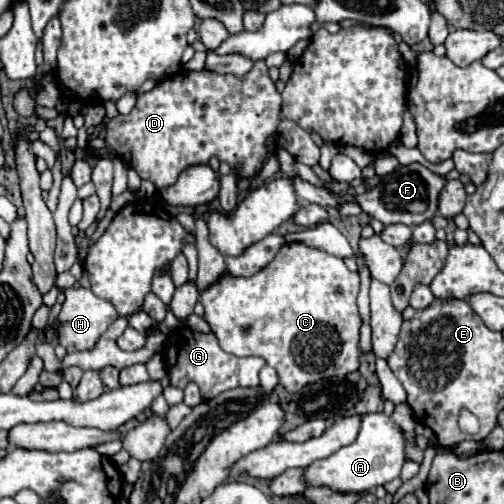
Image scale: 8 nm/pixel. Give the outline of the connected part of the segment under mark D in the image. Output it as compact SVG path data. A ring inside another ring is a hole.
M256 60L252 70L242 78L210 70L182 70L156 84L154 90L138 96L130 114L108 120L104 140L110 154L118 156L156 188L174 184L182 170L208 164L212 156L236 170L238 180L254 178L270 150L266 140L276 136L280 106L282 96L262 60Z

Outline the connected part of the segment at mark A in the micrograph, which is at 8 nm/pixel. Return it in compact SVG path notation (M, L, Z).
M366 414L362 418L362 428L354 444L340 448L332 456L318 460L306 468L306 480L312 486L330 486L336 492L366 492L374 486L384 486L386 482L400 476L406 462L406 438L402 428L386 414Z

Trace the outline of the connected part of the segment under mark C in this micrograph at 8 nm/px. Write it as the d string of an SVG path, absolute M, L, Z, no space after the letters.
M292 242L284 244L276 258L254 276L236 278L224 272L200 294L200 302L206 310L204 320L210 324L226 352L236 356L262 356L266 364L278 372L280 384L288 392L300 392L310 382L320 382L326 376L346 376L358 370L358 342L362 326L356 306L358 290L360 274L348 270L342 258Z

